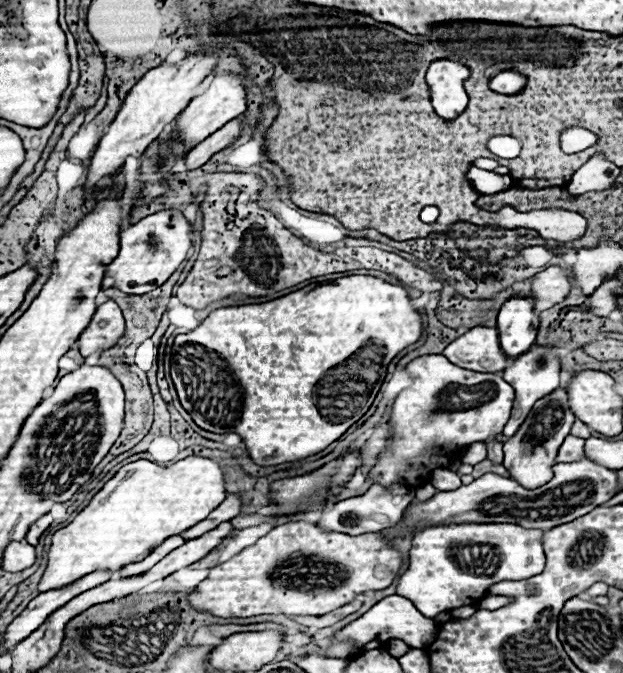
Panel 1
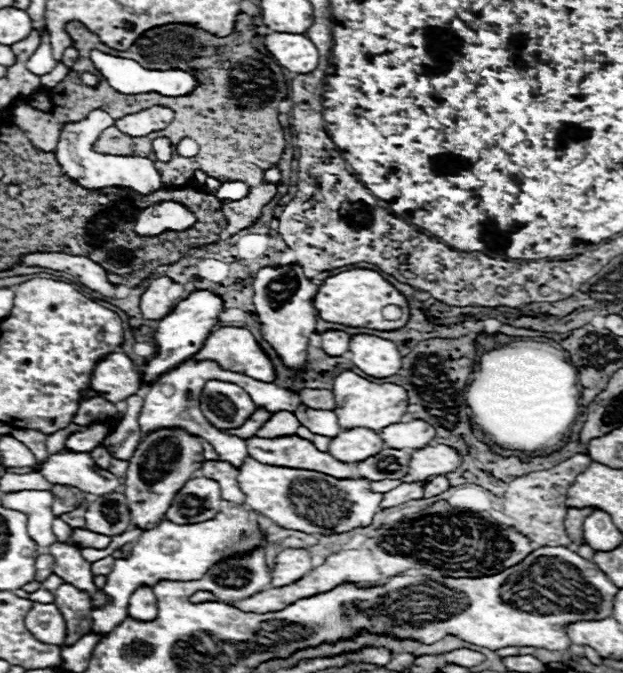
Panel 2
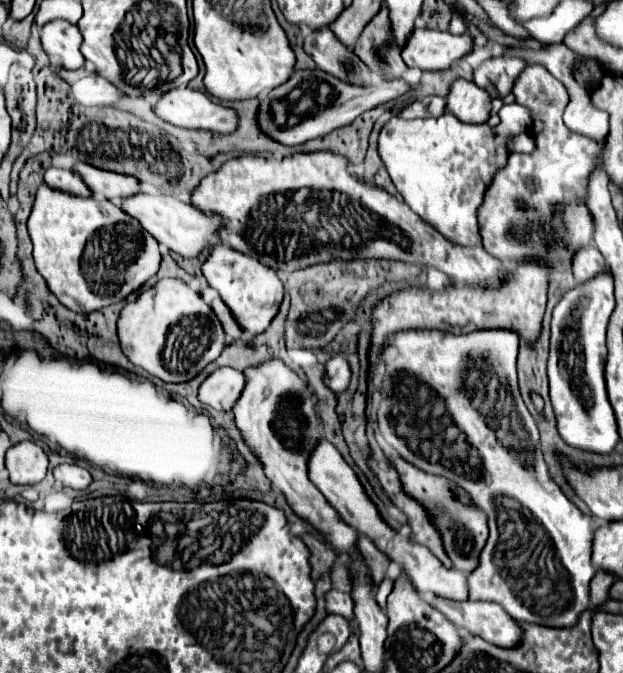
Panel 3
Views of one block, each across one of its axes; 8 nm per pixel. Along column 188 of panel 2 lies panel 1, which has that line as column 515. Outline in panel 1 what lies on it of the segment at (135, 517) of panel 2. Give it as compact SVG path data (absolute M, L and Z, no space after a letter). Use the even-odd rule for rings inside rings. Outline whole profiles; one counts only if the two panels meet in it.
M558 388L552 394L540 398L520 430L504 442L504 466L508 468L510 476L522 486L528 486L528 490L548 482L548 478L552 478L552 462L556 462L560 442L564 442L564 438L570 434L574 422L576 416L570 410L566 388Z

